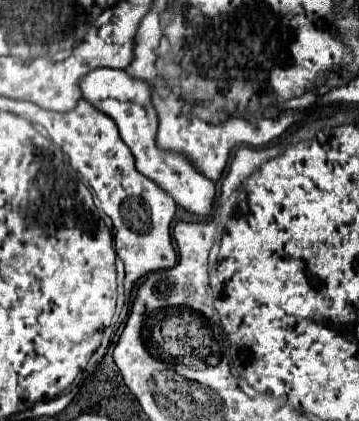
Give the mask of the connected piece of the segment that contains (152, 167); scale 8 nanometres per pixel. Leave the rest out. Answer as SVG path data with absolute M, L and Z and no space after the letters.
M99 67L99 69L91 71L87 77L81 77L79 89L81 89L81 95L85 101L89 101L101 113L113 117L113 121L119 127L121 139L125 141L125 145L131 149L131 153L135 157L135 167L141 175L155 181L165 193L169 193L173 197L173 201L181 209L185 209L197 217L203 217L203 219L207 219L211 215L211 207L215 201L215 185L207 177L203 177L201 173L191 169L193 167L191 161L185 159L183 155L161 151L155 147L157 113L151 103L151 87L145 81L133 79L125 71Z

